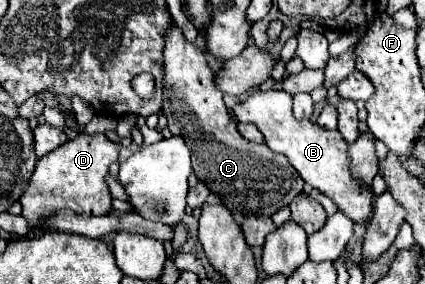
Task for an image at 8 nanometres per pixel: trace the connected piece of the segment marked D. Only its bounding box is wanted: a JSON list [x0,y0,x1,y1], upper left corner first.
[21,134,119,230]

